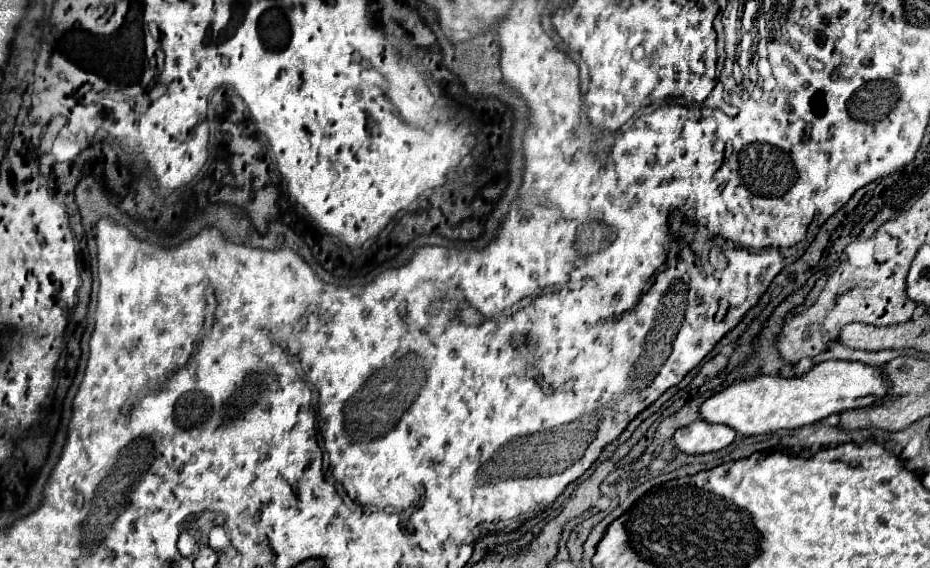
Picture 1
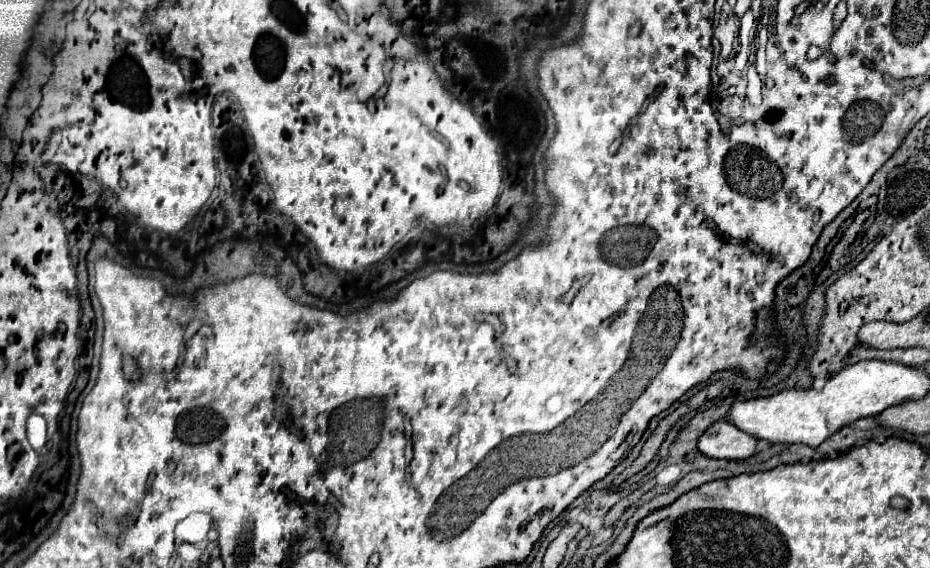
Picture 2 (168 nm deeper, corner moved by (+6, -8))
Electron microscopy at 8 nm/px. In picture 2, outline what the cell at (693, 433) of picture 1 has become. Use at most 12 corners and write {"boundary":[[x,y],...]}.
{"boundary":[[719,422],[699,438],[709,458],[745,460],[759,438]]}

